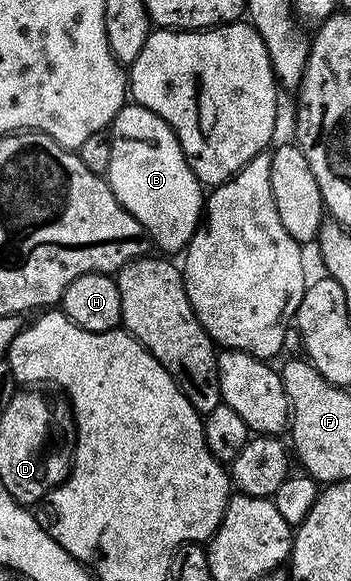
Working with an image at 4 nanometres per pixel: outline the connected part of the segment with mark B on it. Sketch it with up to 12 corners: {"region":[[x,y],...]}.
{"region":[[126,103],[111,126],[117,202],[180,254],[207,193],[173,129]]}

